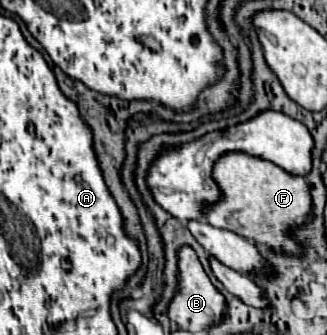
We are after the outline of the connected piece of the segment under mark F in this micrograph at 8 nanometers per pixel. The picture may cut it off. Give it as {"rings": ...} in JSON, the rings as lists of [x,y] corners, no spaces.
{"rings":[[[244,151],[222,153],[212,167],[212,179],[220,189],[216,203],[204,203],[204,219],[220,229],[234,231],[256,243],[300,255],[300,245],[288,237],[288,229],[300,225],[308,217],[310,189],[304,177],[284,171],[272,161],[248,155]]]}

